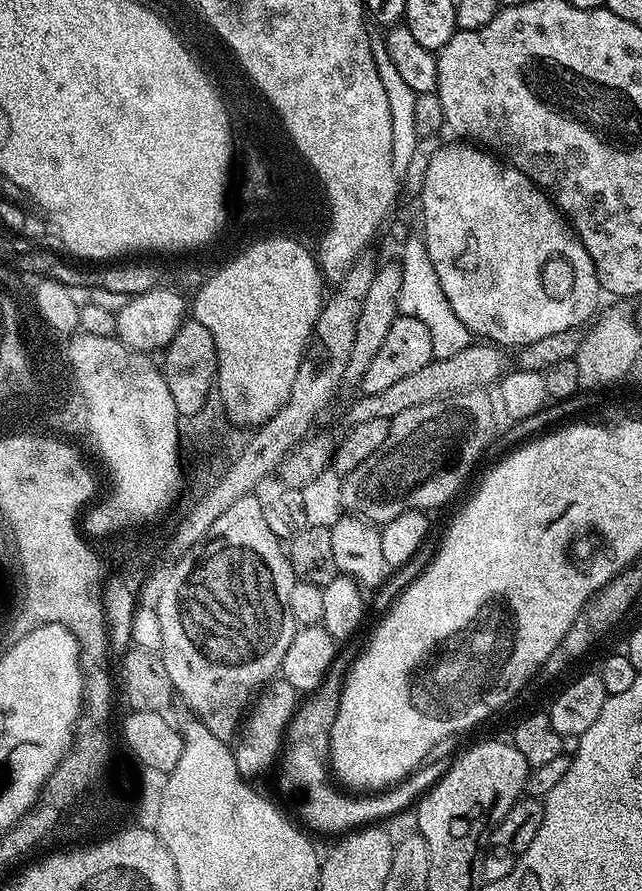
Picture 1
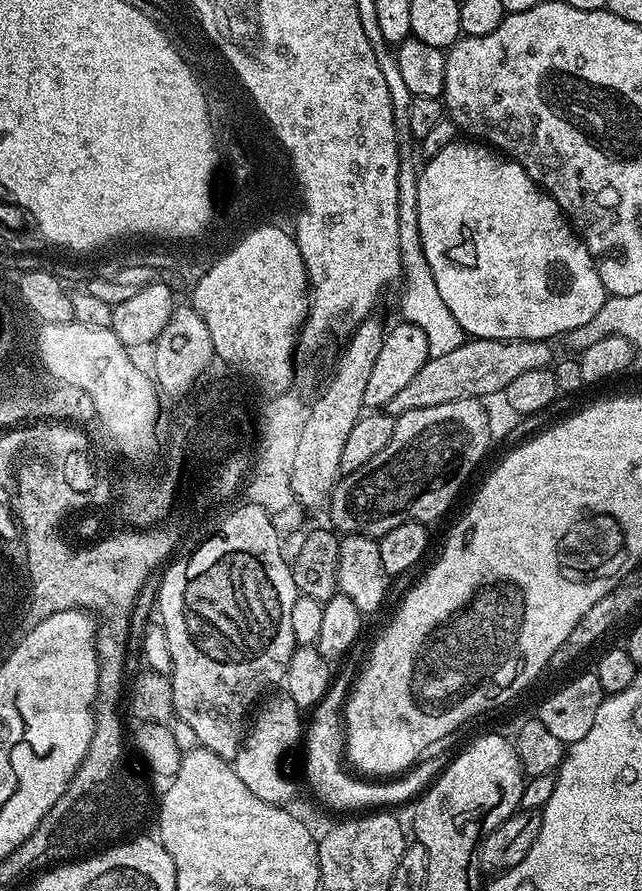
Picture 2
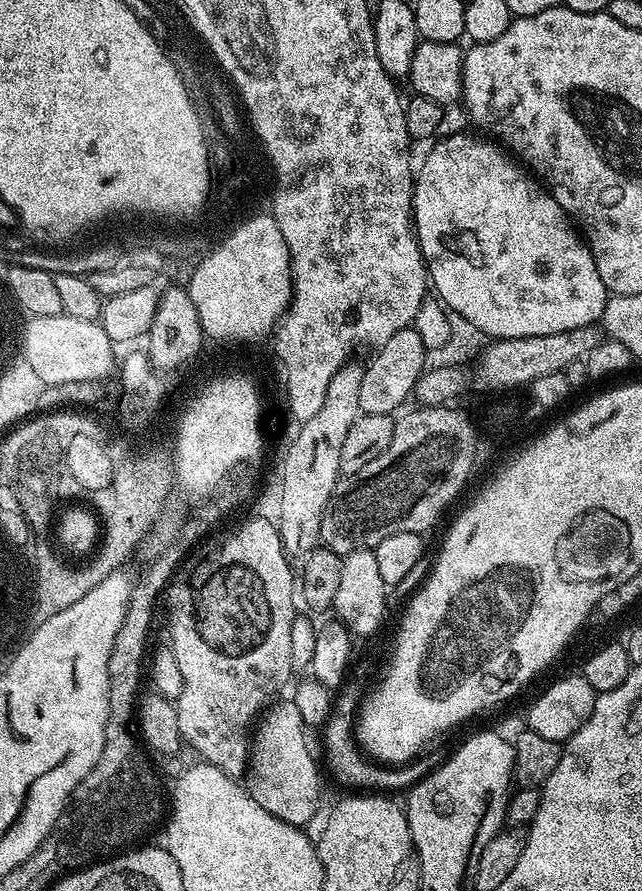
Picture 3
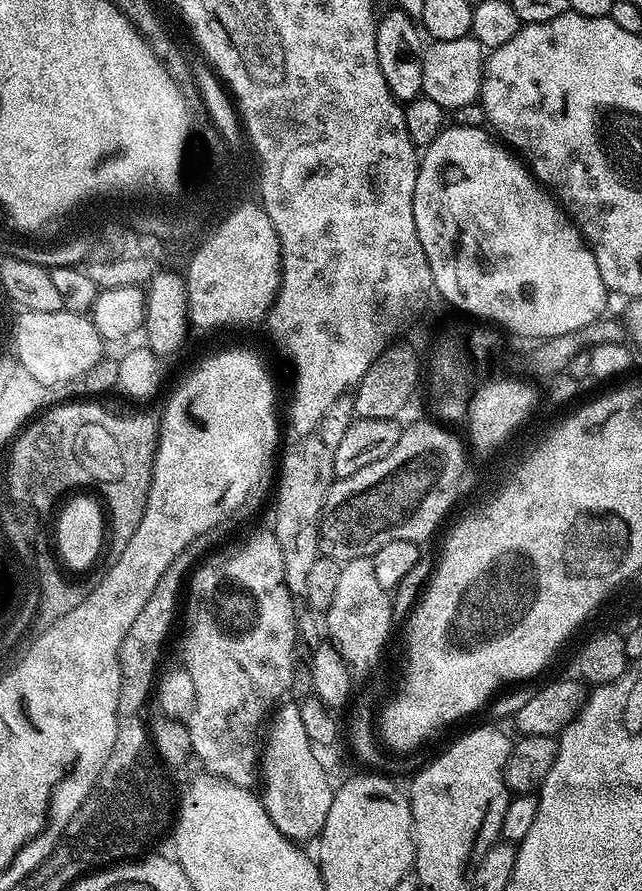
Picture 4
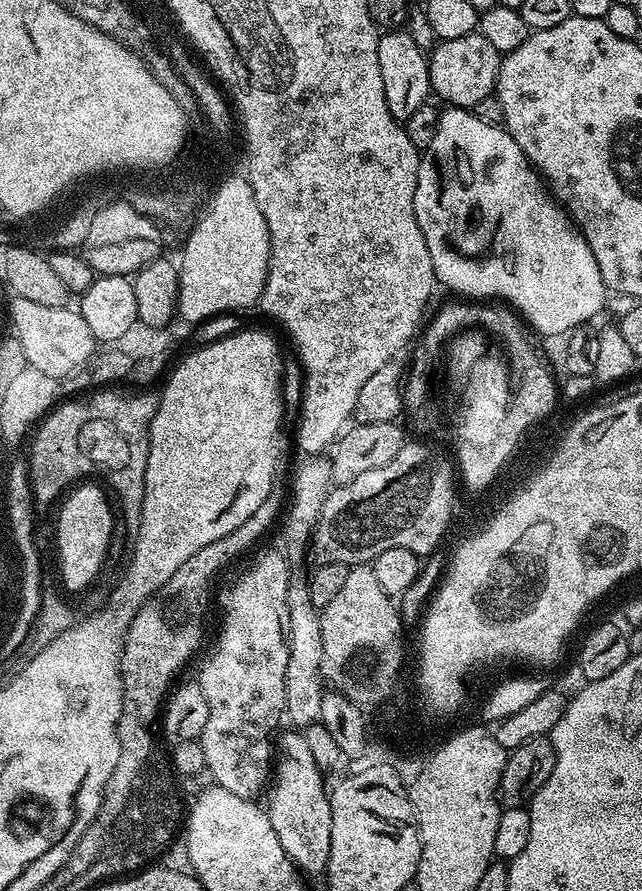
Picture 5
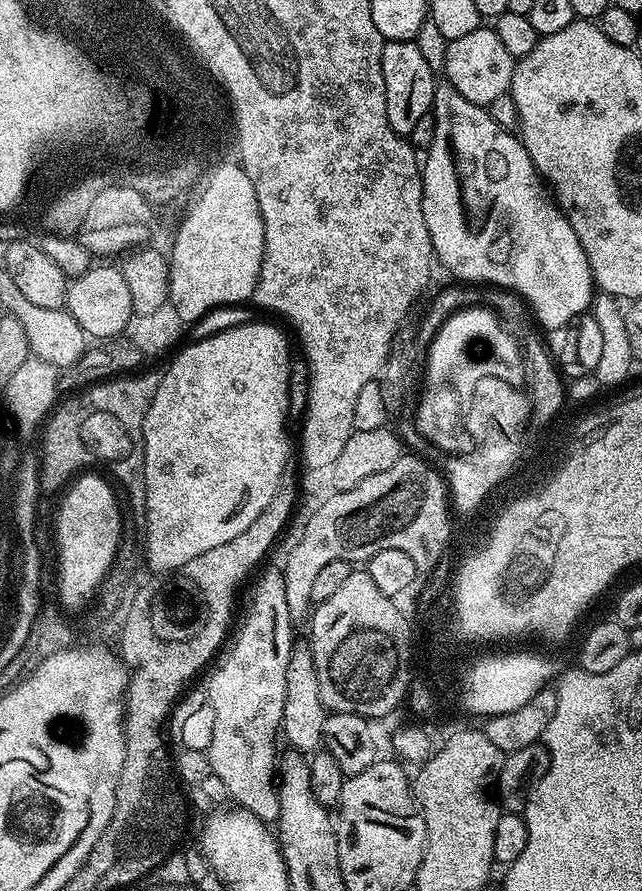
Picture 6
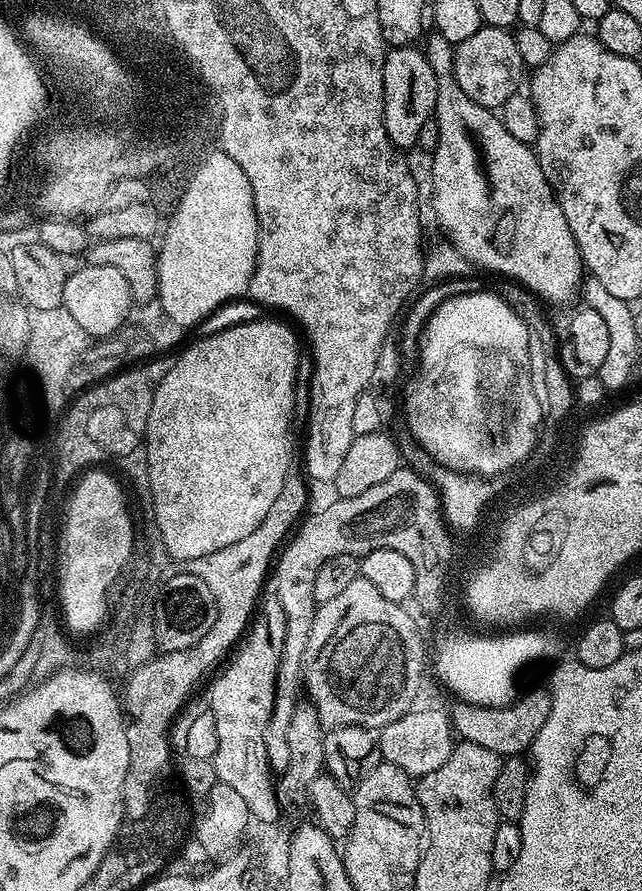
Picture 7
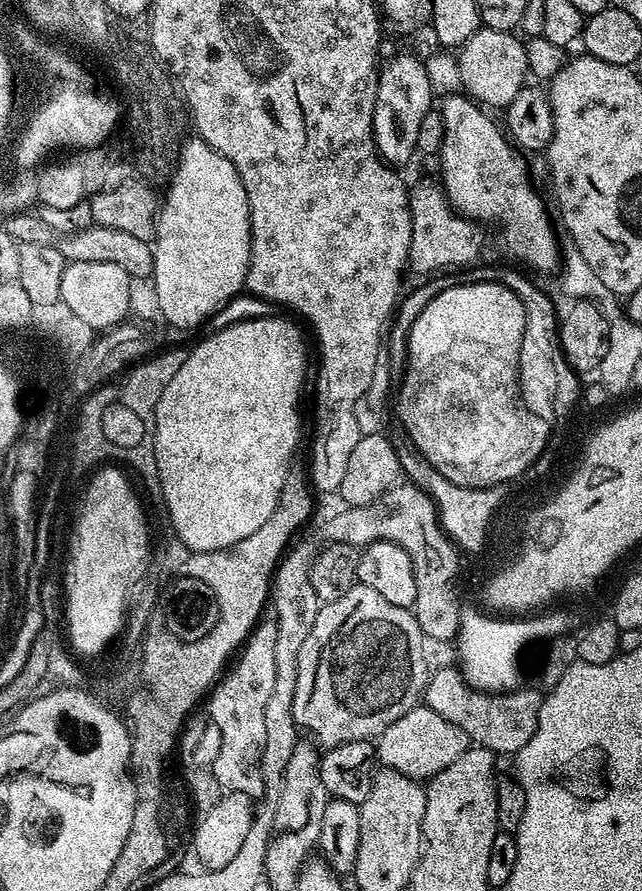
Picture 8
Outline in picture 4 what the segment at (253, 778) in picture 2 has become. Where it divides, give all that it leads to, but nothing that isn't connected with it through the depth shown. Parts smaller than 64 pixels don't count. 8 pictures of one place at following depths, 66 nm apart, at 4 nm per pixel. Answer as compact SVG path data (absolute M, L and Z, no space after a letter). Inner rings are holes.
M281 703L271 713L262 740L258 765L258 776L262 784L264 780L262 803L266 814L270 814L270 822L274 822L274 826L278 826L278 830L282 830L288 839L297 842L315 841L324 828L326 814L330 814L334 784L328 781L331 780L329 772L317 763L310 750L310 738L306 736L305 725L299 713L300 704L288 703Z

